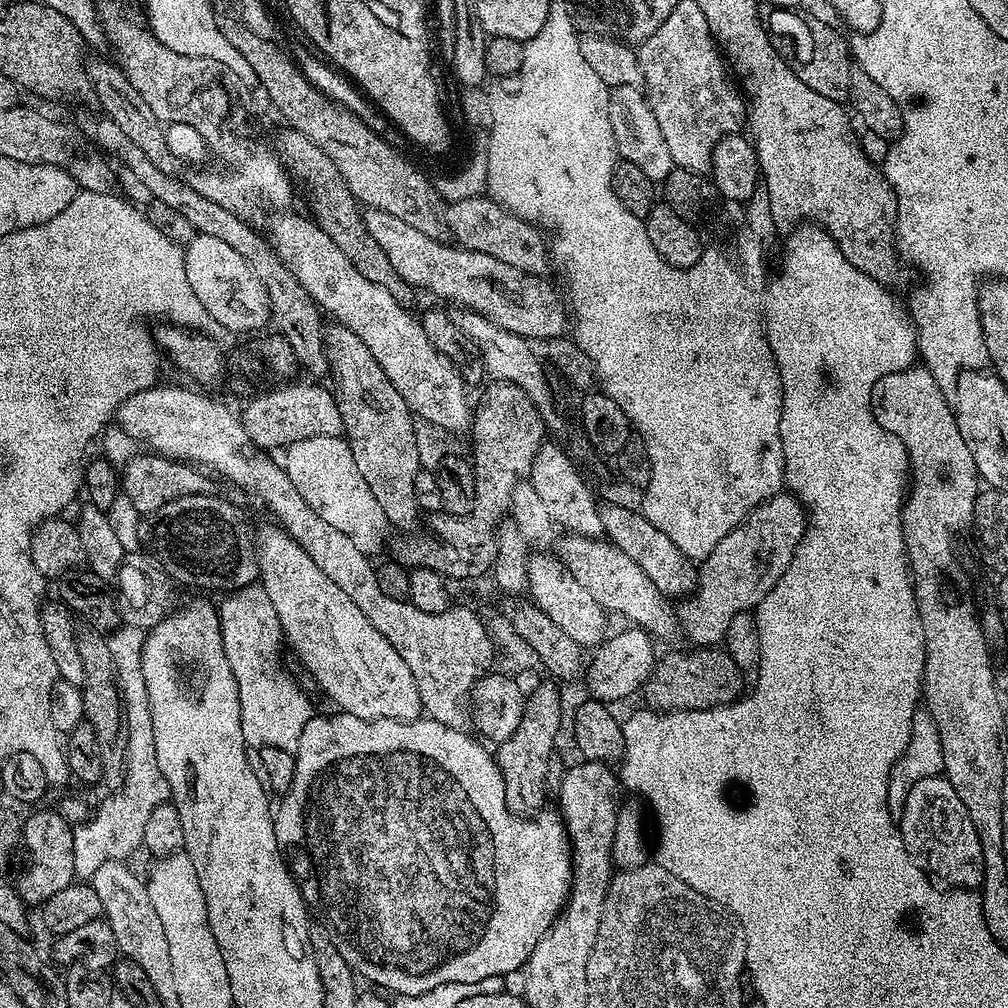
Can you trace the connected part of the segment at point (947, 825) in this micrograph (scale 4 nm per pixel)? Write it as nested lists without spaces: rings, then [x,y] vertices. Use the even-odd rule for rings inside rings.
[[[941,774],[914,782],[910,794],[906,794],[906,806],[898,827],[900,842],[906,846],[908,859],[914,861],[917,868],[937,881],[945,880],[948,883],[945,885],[960,890],[979,889],[984,877],[986,854],[982,842],[978,842],[974,822],[970,822],[970,814],[966,806],[962,806],[962,798],[958,798],[947,776]]]

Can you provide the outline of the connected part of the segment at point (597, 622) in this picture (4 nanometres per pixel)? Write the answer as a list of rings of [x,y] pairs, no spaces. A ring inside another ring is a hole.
[[[532,554],[528,557],[528,589],[533,604],[537,604],[557,626],[562,626],[574,642],[578,642],[585,650],[595,649],[604,643],[606,631],[604,632],[604,619],[606,613],[594,597],[586,591],[586,586],[578,583],[578,578],[570,574],[570,570],[558,558],[552,560],[548,554]]]

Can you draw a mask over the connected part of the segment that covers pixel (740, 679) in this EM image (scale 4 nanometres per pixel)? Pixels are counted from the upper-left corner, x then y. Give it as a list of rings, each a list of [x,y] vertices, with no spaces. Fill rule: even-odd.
[[[712,646],[707,650],[692,650],[696,652],[672,652],[669,656],[661,655],[656,661],[656,669],[648,676],[642,689],[642,697],[649,709],[661,714],[665,712],[689,712],[690,710],[706,710],[707,708],[722,708],[736,703],[745,691],[746,677],[740,672],[734,658],[725,650]]]

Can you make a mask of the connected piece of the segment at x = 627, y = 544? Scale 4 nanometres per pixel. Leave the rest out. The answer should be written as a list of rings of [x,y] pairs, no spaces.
[[[604,502],[600,504],[600,517],[604,536],[615,548],[622,550],[622,554],[627,554],[637,566],[642,566],[646,578],[650,578],[650,582],[658,586],[661,594],[669,598],[677,598],[676,596],[683,597],[685,594],[695,593],[697,565],[684,556],[682,550],[678,550],[678,546],[674,546],[674,542],[670,542],[670,538],[666,538],[666,534],[658,530],[658,526],[654,526],[654,522],[646,519],[643,511],[631,512],[624,504]]]

